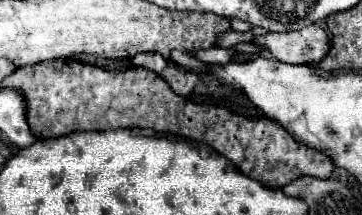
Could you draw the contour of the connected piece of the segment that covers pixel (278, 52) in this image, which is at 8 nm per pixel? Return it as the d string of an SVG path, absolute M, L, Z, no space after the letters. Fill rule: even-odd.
M309 25L303 31L259 35L253 39L253 43L263 47L275 59L291 65L319 63L329 51L329 37L319 25Z

